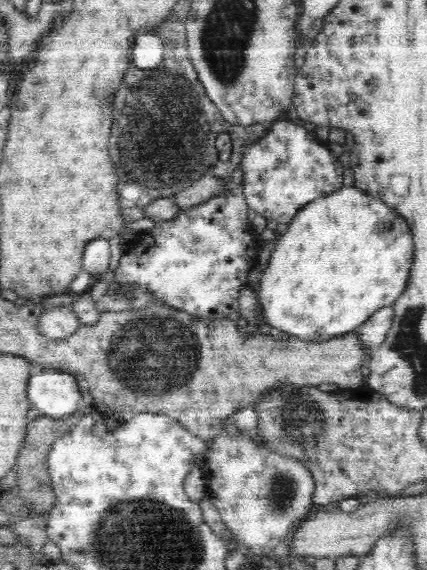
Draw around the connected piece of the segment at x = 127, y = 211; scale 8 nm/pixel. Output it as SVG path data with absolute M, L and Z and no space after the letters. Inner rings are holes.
M174 20L174 24L164 24L160 28L164 30L164 34L156 32L166 46L166 56L162 64L152 70L138 70L138 78L134 76L134 68L130 68L114 100L110 154L116 174L120 176L119 205L125 224L144 218L146 207L152 201L173 197L206 174L228 174L226 178L232 178L234 170L241 166L240 160L235 160L235 152L244 155L245 143L249 142L246 134L248 128L226 122L218 108L208 100L184 48L184 24L178 22L180 20ZM224 133L230 134L234 147L227 162L220 161L214 144L216 138Z

